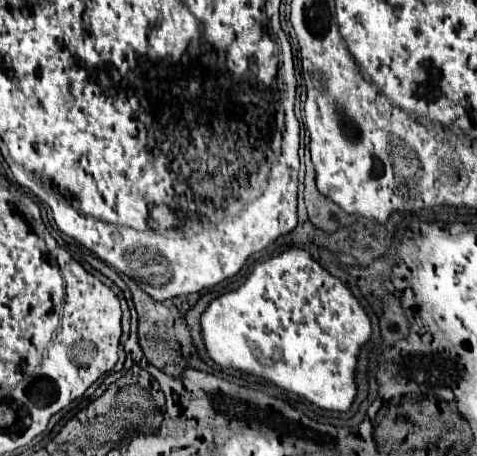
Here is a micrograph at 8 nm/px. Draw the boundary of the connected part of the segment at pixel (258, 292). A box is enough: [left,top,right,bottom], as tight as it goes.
[200,247,372,411]

